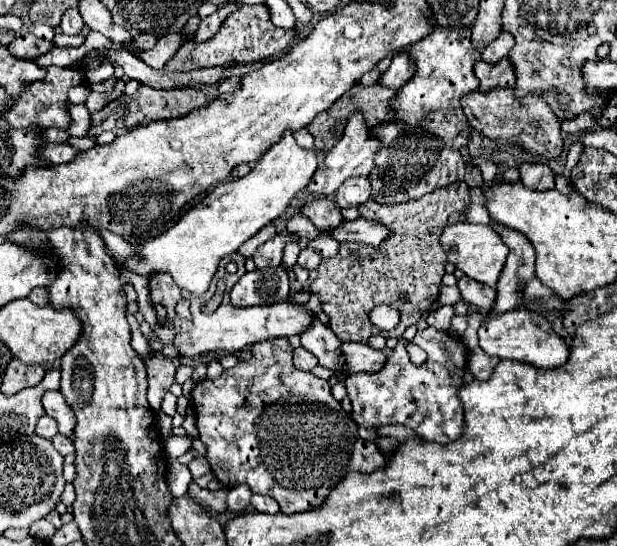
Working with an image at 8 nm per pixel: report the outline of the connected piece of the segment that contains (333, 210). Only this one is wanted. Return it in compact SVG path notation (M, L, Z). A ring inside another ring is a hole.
M317 199L301 209L305 217L313 221L319 231L333 231L343 223L341 209L331 199Z

